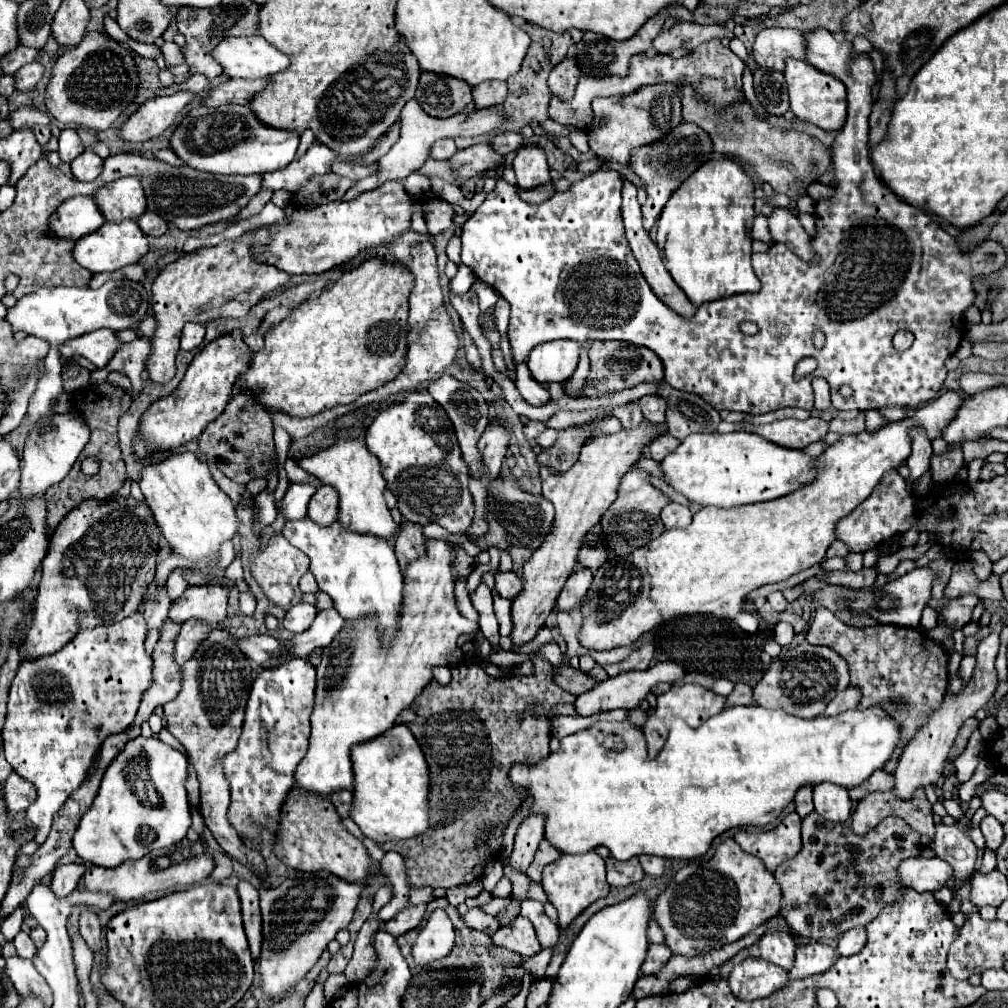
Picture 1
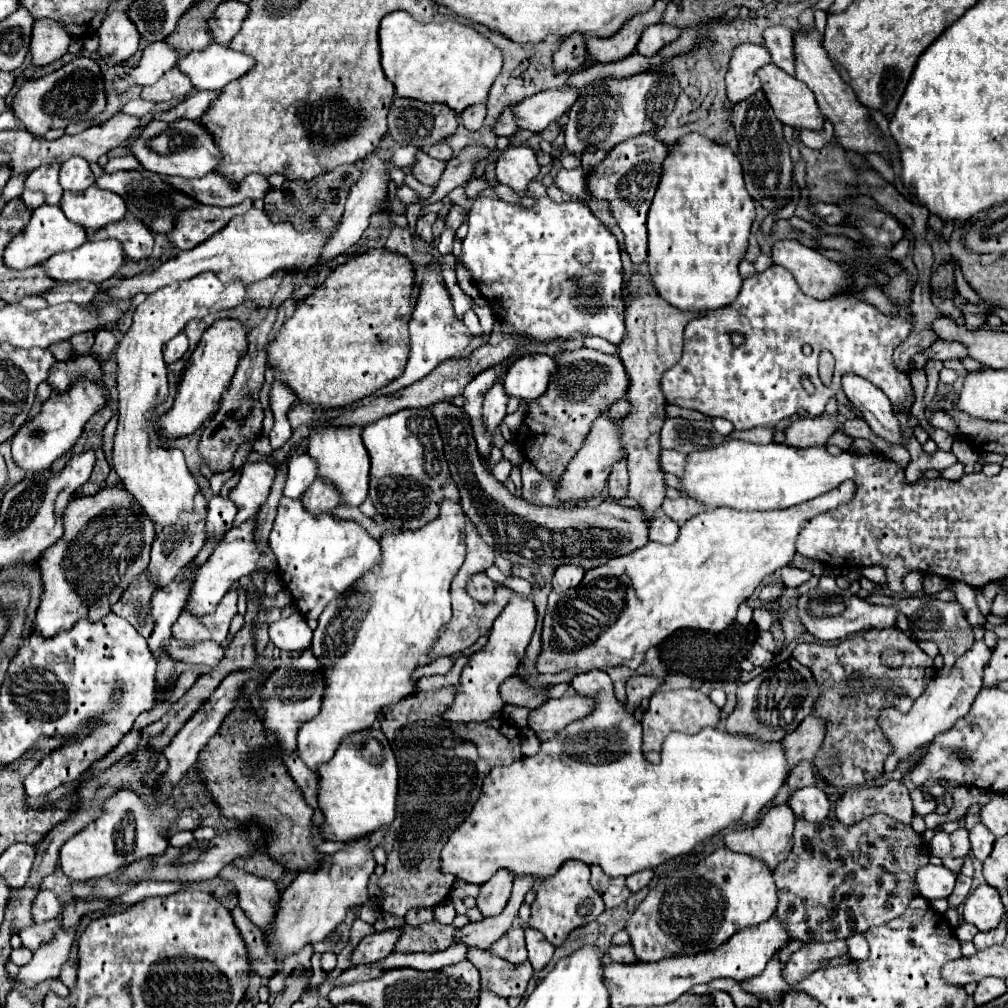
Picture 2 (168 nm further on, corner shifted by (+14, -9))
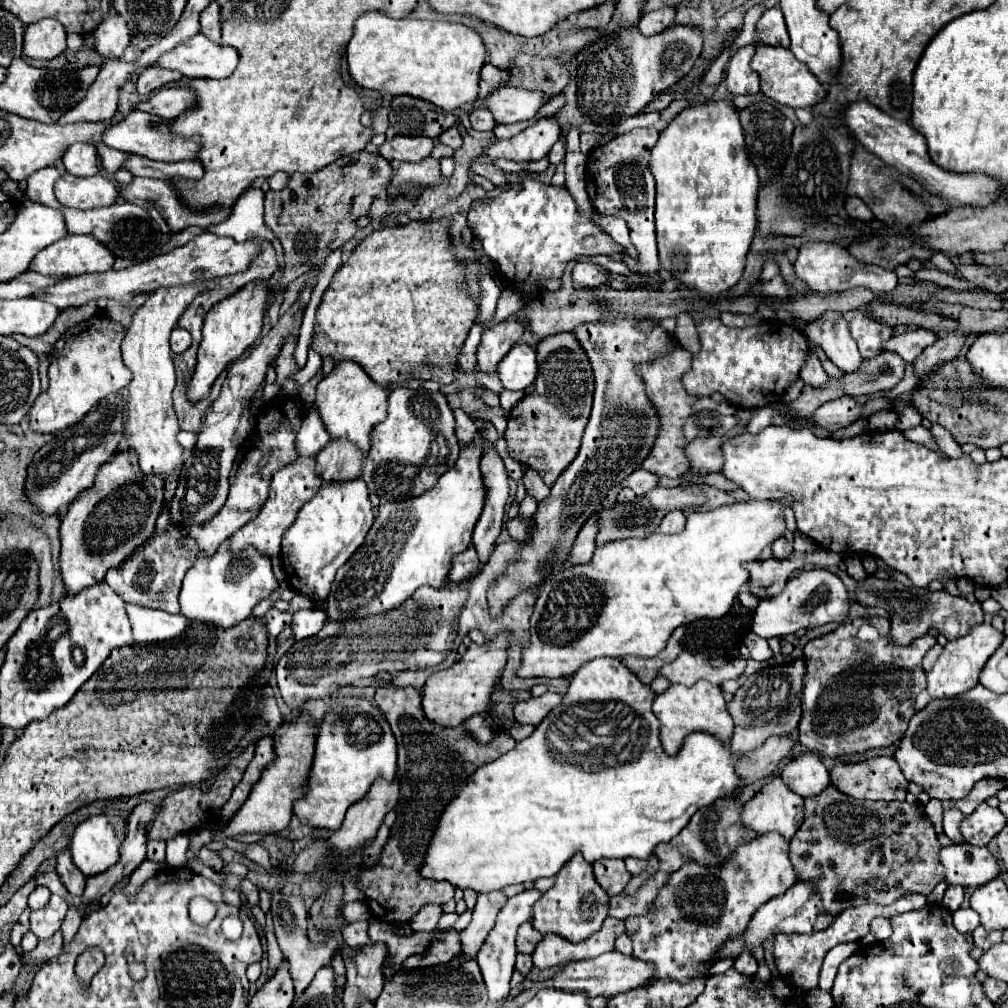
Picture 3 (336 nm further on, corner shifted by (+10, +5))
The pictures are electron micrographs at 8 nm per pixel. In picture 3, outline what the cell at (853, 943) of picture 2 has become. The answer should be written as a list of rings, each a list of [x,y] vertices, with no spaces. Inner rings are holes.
[[[876,918],[870,922],[870,934],[874,934],[876,940],[886,940],[892,934],[892,926],[886,918]]]

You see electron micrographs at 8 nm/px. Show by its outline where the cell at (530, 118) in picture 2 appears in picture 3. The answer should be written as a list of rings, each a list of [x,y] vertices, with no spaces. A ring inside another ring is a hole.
[[[502,86],[494,90],[486,100],[476,100],[474,106],[484,106],[492,110],[498,124],[512,124],[532,120],[546,102],[548,98],[540,90]]]

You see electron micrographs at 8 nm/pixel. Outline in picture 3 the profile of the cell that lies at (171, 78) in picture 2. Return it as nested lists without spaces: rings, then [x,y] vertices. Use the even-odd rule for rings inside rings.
[[[150,66],[140,74],[136,88],[138,88],[138,94],[150,94],[152,90],[162,88],[164,84],[178,82],[178,80],[182,80],[180,72],[168,70],[168,68],[162,68],[162,66]]]

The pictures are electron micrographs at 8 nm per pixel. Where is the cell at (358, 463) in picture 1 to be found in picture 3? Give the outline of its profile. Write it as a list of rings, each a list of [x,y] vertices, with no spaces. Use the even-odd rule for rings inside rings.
[[[340,362],[340,366],[334,366],[334,370],[316,386],[314,406],[330,438],[346,438],[360,450],[362,456],[366,456],[370,450],[370,432],[374,422],[382,422],[386,418],[388,392],[386,388],[376,386],[368,374],[360,370],[360,366],[352,362]]]

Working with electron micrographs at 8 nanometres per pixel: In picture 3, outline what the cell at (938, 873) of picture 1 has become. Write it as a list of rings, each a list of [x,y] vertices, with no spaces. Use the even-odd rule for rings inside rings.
[[[954,844],[944,846],[938,854],[940,864],[944,866],[944,880],[954,886],[980,886],[998,876],[998,860],[988,852],[988,848],[972,844]]]

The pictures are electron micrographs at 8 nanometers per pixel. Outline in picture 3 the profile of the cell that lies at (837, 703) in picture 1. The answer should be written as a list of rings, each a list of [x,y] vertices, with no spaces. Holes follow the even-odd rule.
[[[782,734],[782,736],[772,736],[768,738],[758,750],[752,750],[752,764],[740,762],[740,774],[744,774],[744,782],[754,784],[760,778],[770,776],[778,764],[792,752],[796,744],[796,734]]]

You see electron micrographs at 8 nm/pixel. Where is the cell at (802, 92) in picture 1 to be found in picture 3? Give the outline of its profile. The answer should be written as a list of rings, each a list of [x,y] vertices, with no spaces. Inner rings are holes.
[[[758,44],[756,54],[754,54],[750,64],[760,74],[760,86],[762,86],[764,96],[772,98],[774,102],[778,102],[782,106],[814,108],[816,104],[824,102],[824,98],[828,94],[826,88],[820,82],[816,82],[816,76],[802,62],[796,62],[794,54],[790,50],[786,50],[786,48]]]

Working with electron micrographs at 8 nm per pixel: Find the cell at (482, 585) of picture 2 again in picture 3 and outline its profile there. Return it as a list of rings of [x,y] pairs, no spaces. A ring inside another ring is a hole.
[[[470,546],[468,550],[464,550],[464,554],[460,554],[460,558],[456,558],[456,562],[452,562],[452,574],[448,574],[448,578],[452,582],[464,582],[476,576],[478,570],[480,570],[480,560],[476,550]]]

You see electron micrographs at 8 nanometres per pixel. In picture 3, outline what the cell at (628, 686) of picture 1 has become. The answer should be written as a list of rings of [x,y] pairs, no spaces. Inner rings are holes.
[[[546,692],[538,698],[530,698],[526,702],[518,702],[514,706],[514,718],[520,722],[520,724],[538,724],[540,720],[544,720],[544,716],[554,710],[560,702],[562,702],[562,694],[558,692]]]

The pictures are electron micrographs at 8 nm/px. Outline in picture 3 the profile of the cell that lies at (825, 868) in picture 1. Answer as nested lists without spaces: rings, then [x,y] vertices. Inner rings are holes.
[[[828,786],[824,794],[804,800],[804,822],[790,840],[790,862],[800,882],[810,882],[818,888],[824,912],[838,916],[852,906],[888,906],[906,894],[930,894],[934,886],[944,880],[944,870],[940,870],[940,862],[936,862],[940,848],[936,830],[922,804],[854,800],[840,794],[834,786]]]

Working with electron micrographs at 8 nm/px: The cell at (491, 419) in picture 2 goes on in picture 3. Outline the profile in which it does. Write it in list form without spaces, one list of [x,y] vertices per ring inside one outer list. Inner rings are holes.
[[[516,316],[496,324],[494,328],[486,330],[482,342],[478,346],[478,368],[490,376],[496,376],[496,368],[502,358],[510,352],[510,348],[520,340],[524,326]]]

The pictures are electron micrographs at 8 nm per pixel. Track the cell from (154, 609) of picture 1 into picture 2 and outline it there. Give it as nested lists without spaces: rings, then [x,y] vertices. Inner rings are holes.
[[[200,490],[194,500],[194,512],[184,512],[184,516],[180,516],[180,520],[172,524],[172,528],[162,528],[162,532],[156,534],[148,572],[158,576],[158,588],[164,588],[178,574],[178,570],[184,568],[184,564],[188,564],[190,560],[194,560],[196,554],[202,550],[206,542],[206,512],[208,512],[208,498]]]

